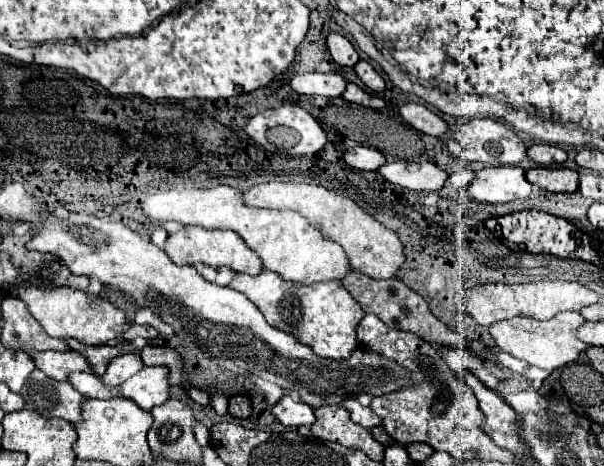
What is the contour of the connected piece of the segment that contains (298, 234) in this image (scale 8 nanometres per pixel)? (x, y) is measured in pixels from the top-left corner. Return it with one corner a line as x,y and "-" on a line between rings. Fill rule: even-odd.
232,186
214,188
184,188
184,190
158,190
142,202
142,212
154,222
174,220
184,226
202,226
206,230
232,230
236,232
264,262
266,270
280,274
288,282
318,284
330,280
342,280
350,270
342,248
326,240
314,230
306,218
292,210
260,210
248,208
242,202
242,192

